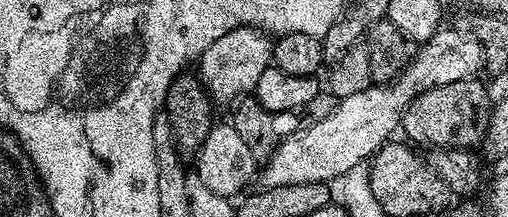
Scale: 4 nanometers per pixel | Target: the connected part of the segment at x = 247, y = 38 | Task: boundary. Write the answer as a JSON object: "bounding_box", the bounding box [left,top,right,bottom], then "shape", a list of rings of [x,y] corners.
{"bounding_box":[198,26,273,107],"shape":[[[239,26],[226,32],[226,36],[214,40],[214,44],[206,48],[206,52],[198,59],[198,77],[217,107],[231,107],[255,91],[258,76],[262,76],[262,72],[272,61],[272,44],[273,39],[263,30]]]}

